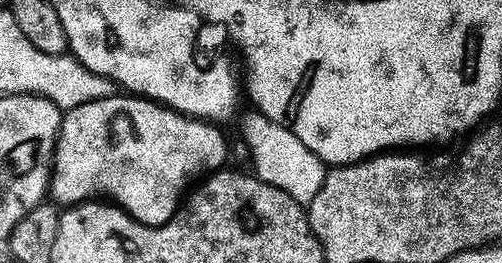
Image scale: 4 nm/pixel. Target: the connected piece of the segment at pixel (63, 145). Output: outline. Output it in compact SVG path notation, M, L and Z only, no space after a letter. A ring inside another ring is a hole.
M116 93L77 105L63 111L59 139L51 159L50 198L59 205L74 205L106 197L116 207L129 212L138 223L150 227L168 223L181 206L183 190L190 188L204 173L214 173L226 164L223 162L227 159L227 139L218 130L222 131L214 122L183 115L153 99L130 93Z

